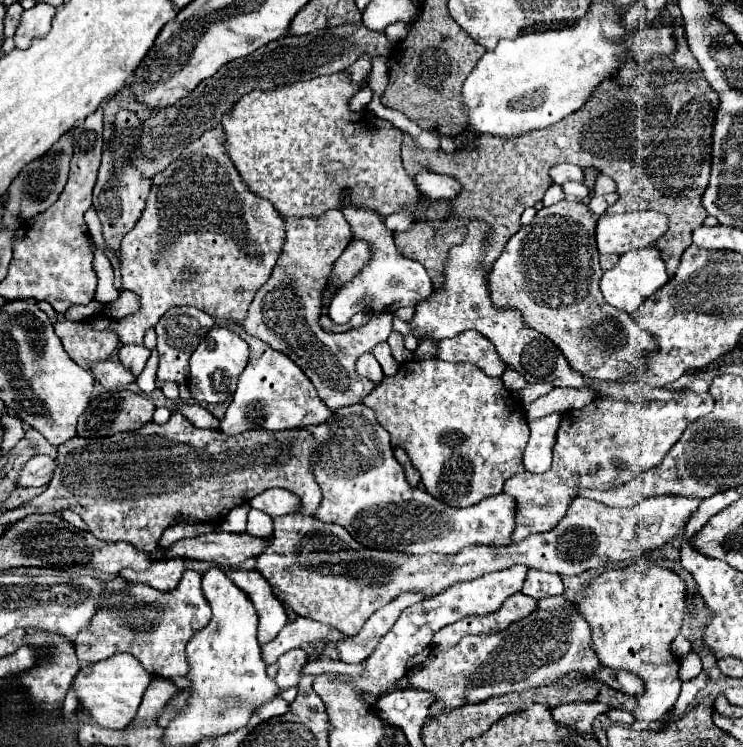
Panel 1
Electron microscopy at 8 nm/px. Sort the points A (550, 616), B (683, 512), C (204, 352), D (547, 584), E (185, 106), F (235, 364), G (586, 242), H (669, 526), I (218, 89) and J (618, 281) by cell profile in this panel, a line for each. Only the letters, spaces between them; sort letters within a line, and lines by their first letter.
A
B H
C F
D
E I
G
J

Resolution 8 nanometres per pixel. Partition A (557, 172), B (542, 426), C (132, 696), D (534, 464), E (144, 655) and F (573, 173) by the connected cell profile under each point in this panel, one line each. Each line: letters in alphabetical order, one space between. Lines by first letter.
A F
B D
C
E

